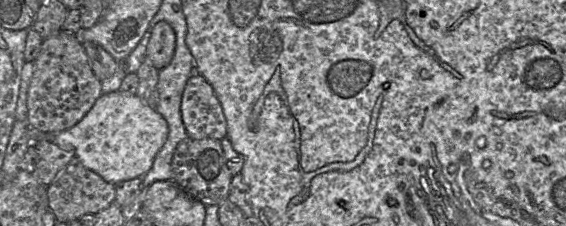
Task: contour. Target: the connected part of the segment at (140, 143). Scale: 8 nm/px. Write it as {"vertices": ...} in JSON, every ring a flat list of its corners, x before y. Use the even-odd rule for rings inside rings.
{"vertices":[[118,90,102,94,73,127,58,133,41,133,30,128,30,145,40,139,49,140,66,150,74,150,82,164,106,182,118,184,142,178,166,142,168,124,164,117,145,104,137,94]]}

